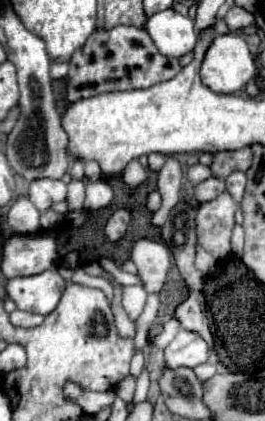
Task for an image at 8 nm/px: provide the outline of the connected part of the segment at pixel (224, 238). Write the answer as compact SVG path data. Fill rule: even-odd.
M228 192L220 194L216 200L204 202L198 206L196 214L196 234L198 246L210 252L216 260L224 260L230 256L230 236L234 228L234 212L238 204L228 196Z

